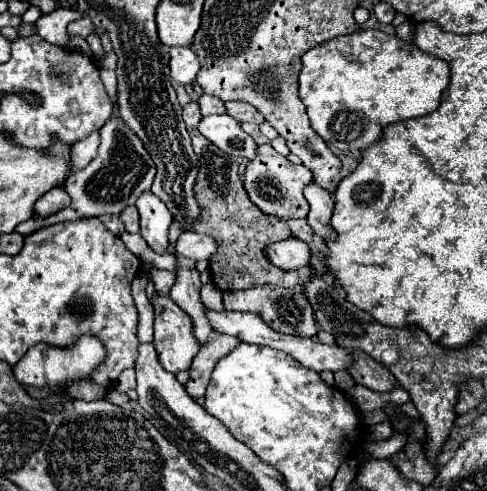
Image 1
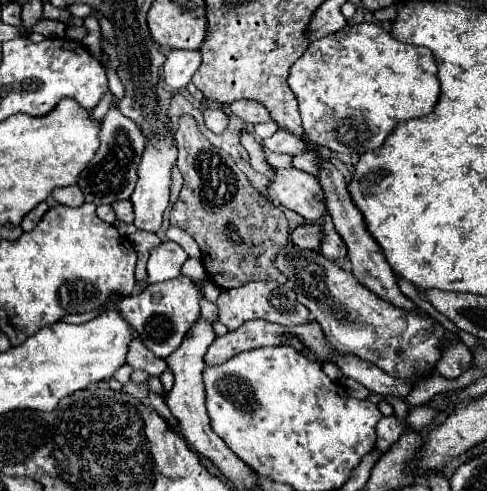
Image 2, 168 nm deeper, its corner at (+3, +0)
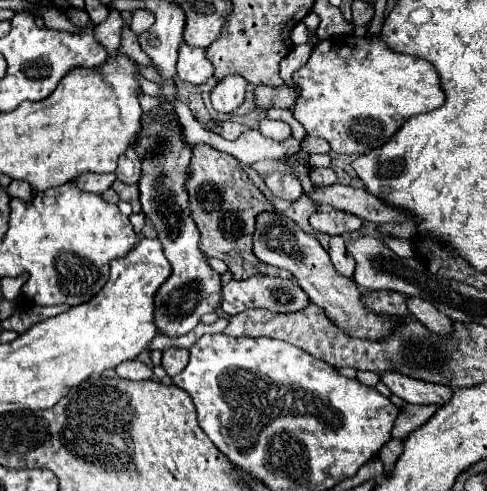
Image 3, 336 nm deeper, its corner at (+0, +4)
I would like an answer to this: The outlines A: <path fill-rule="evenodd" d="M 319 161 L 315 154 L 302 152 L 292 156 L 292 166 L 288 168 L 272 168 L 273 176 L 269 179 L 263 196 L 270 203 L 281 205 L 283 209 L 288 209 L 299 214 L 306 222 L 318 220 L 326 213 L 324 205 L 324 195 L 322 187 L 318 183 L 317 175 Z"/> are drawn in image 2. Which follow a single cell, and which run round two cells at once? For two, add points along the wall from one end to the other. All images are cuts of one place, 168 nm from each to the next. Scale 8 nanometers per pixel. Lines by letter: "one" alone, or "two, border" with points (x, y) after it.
A: two, border (291, 166), (304, 170), (316, 175)

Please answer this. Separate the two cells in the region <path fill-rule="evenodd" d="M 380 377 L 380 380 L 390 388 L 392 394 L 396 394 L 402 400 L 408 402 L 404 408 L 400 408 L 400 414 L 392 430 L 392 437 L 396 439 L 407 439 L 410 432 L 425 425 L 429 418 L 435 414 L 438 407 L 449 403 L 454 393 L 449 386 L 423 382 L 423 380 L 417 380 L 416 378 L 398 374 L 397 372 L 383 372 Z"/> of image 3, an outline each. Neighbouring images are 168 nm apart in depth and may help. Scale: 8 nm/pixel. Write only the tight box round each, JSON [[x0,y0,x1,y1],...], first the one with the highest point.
[[380,372,454,407],[392,403,438,439]]

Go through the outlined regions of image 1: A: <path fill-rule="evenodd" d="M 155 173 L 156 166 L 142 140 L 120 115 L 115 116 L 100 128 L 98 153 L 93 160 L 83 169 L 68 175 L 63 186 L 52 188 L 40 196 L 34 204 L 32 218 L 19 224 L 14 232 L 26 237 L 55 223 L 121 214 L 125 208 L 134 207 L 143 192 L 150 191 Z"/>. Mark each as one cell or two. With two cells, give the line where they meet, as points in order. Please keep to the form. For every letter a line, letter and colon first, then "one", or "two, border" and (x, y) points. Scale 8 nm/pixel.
A: two, border (63, 185), (71, 200), (70, 203), (51, 214), (34, 215)

